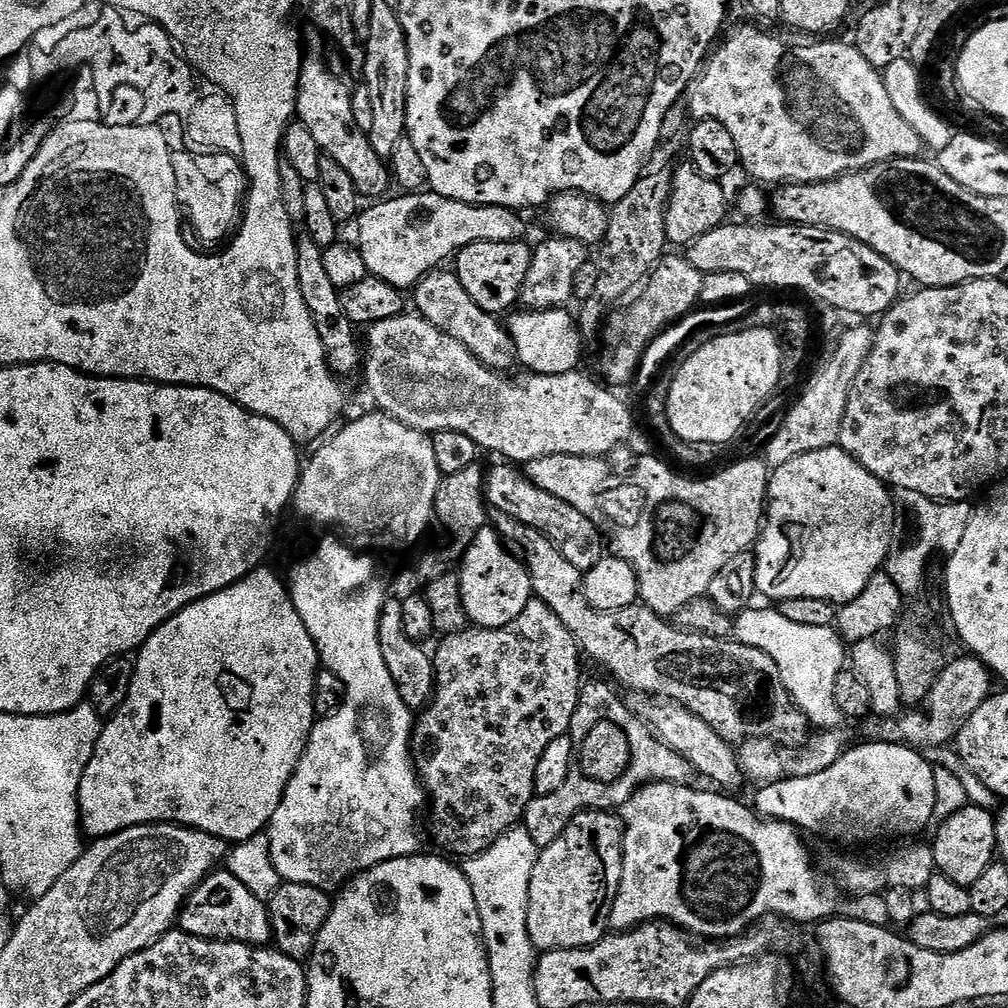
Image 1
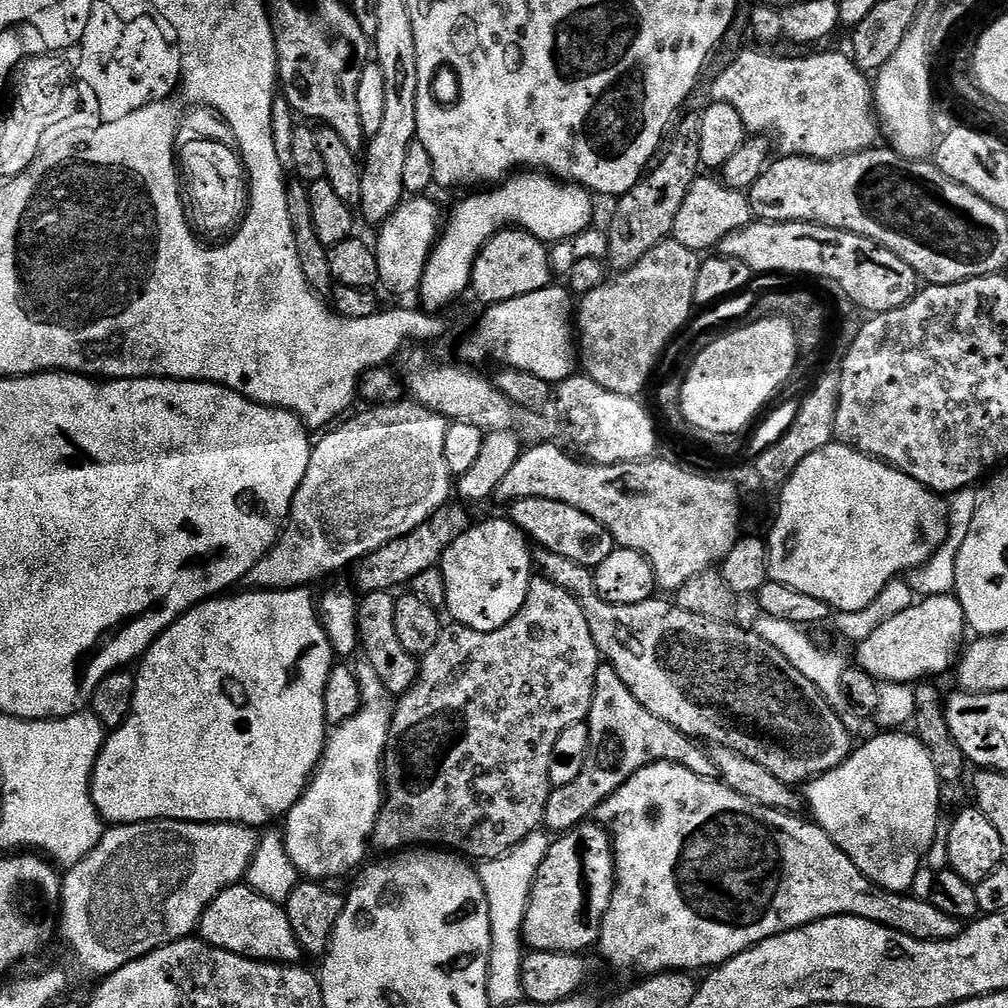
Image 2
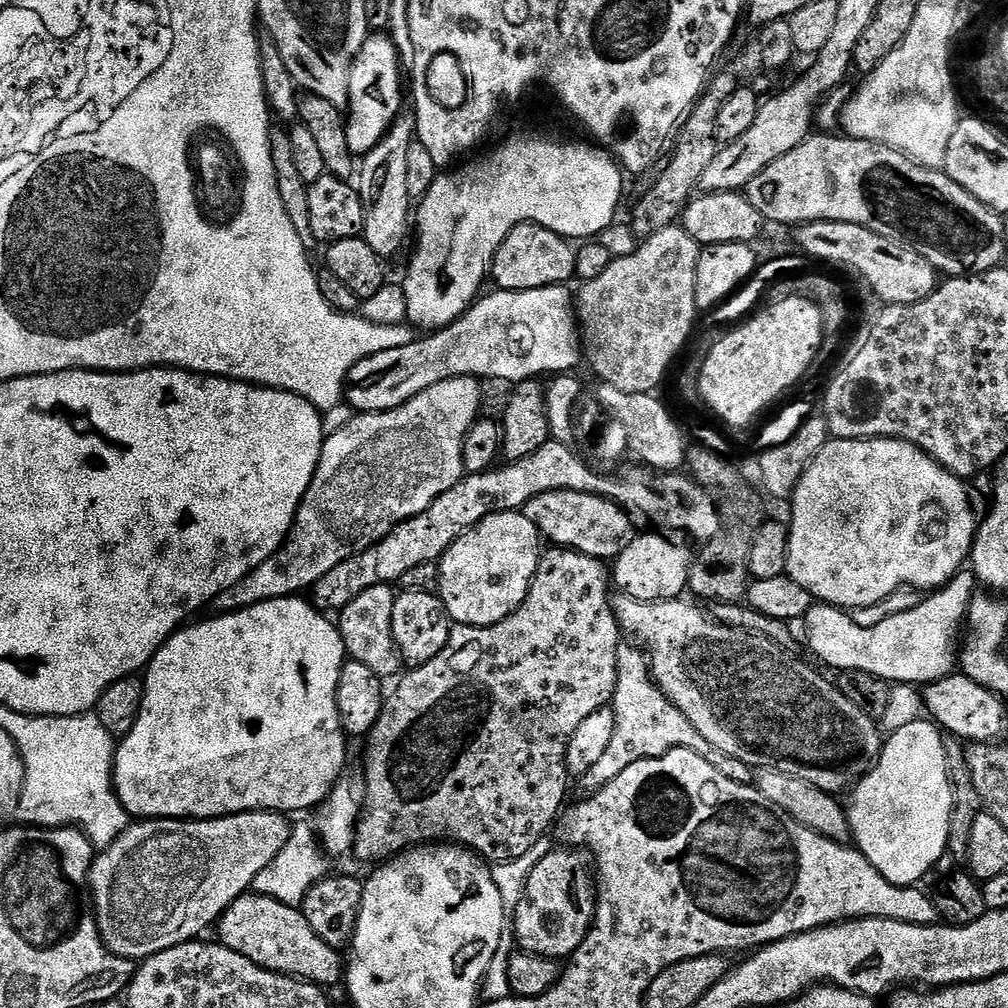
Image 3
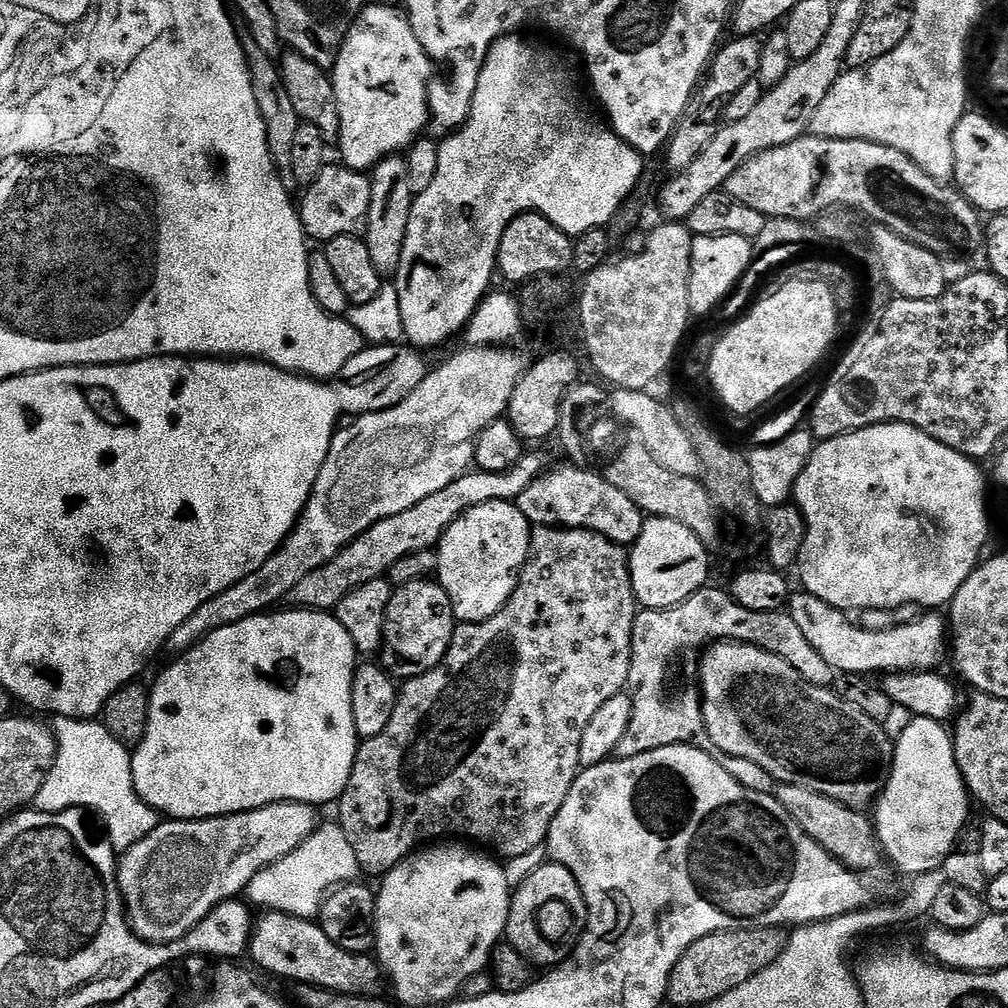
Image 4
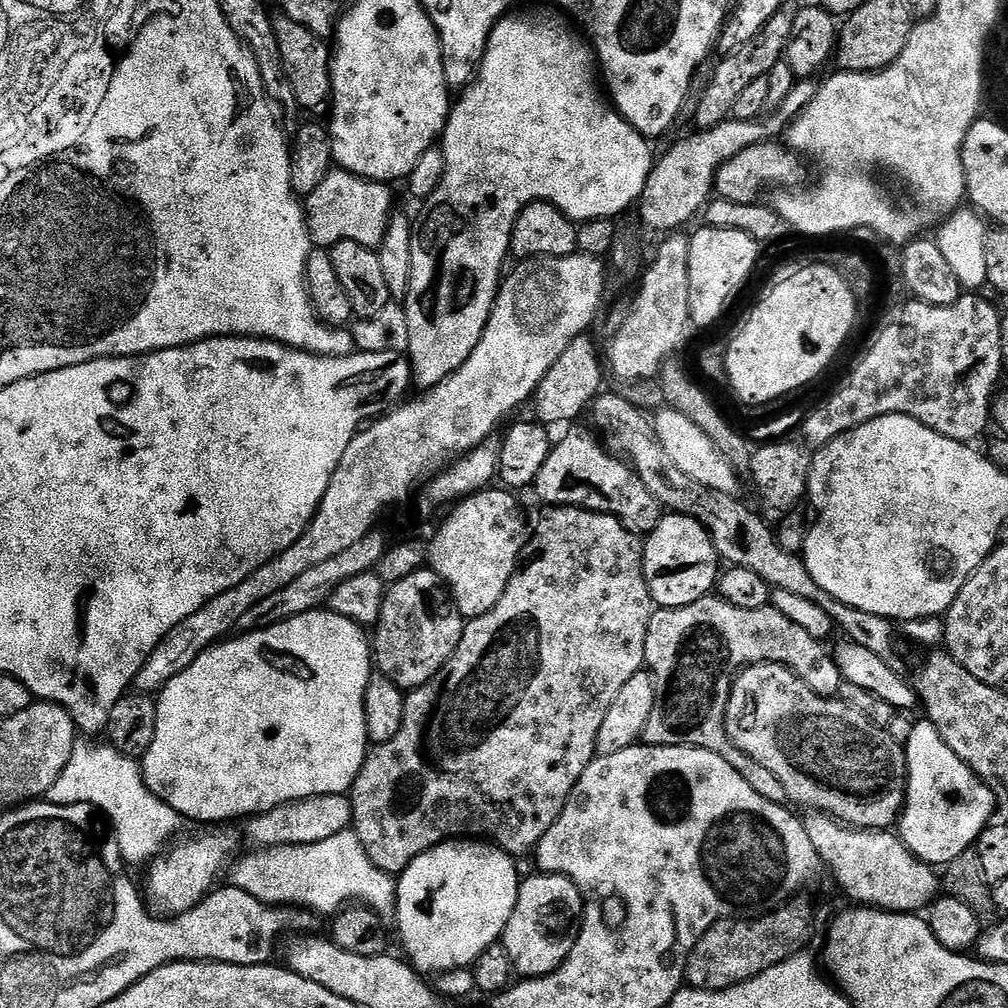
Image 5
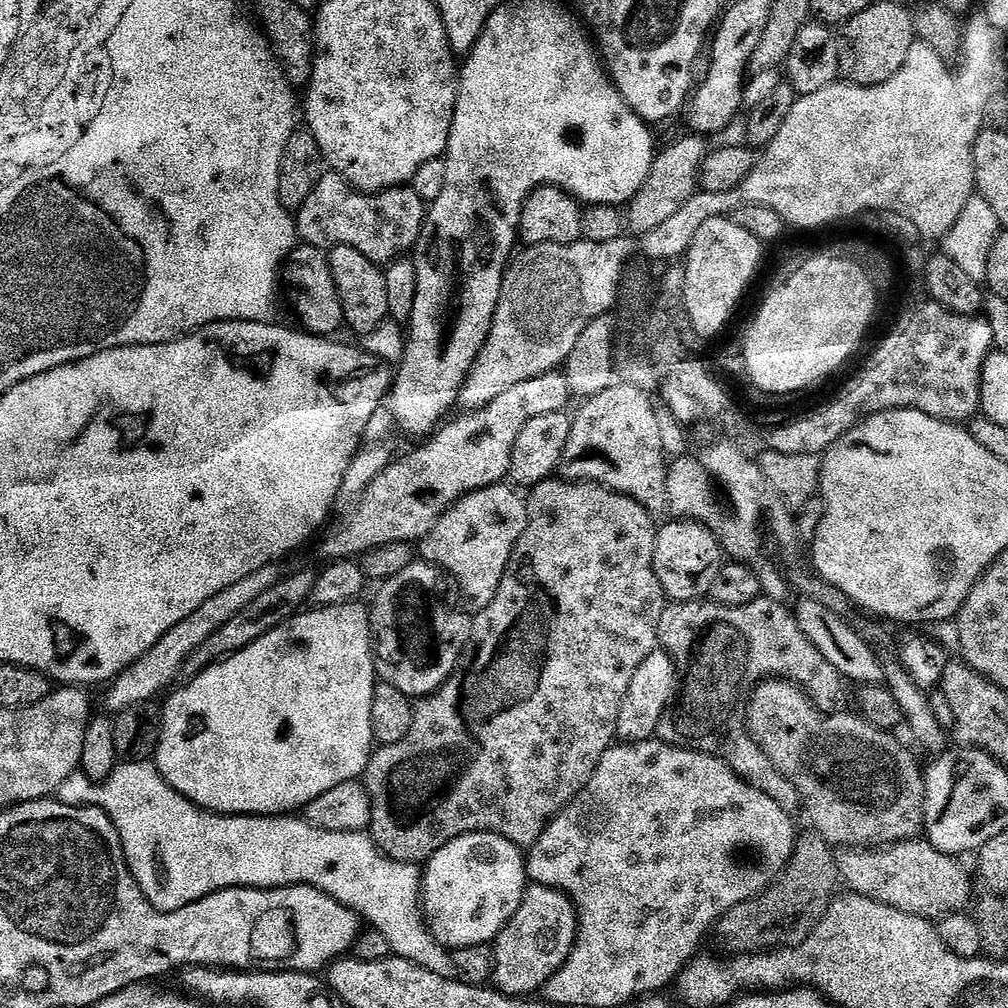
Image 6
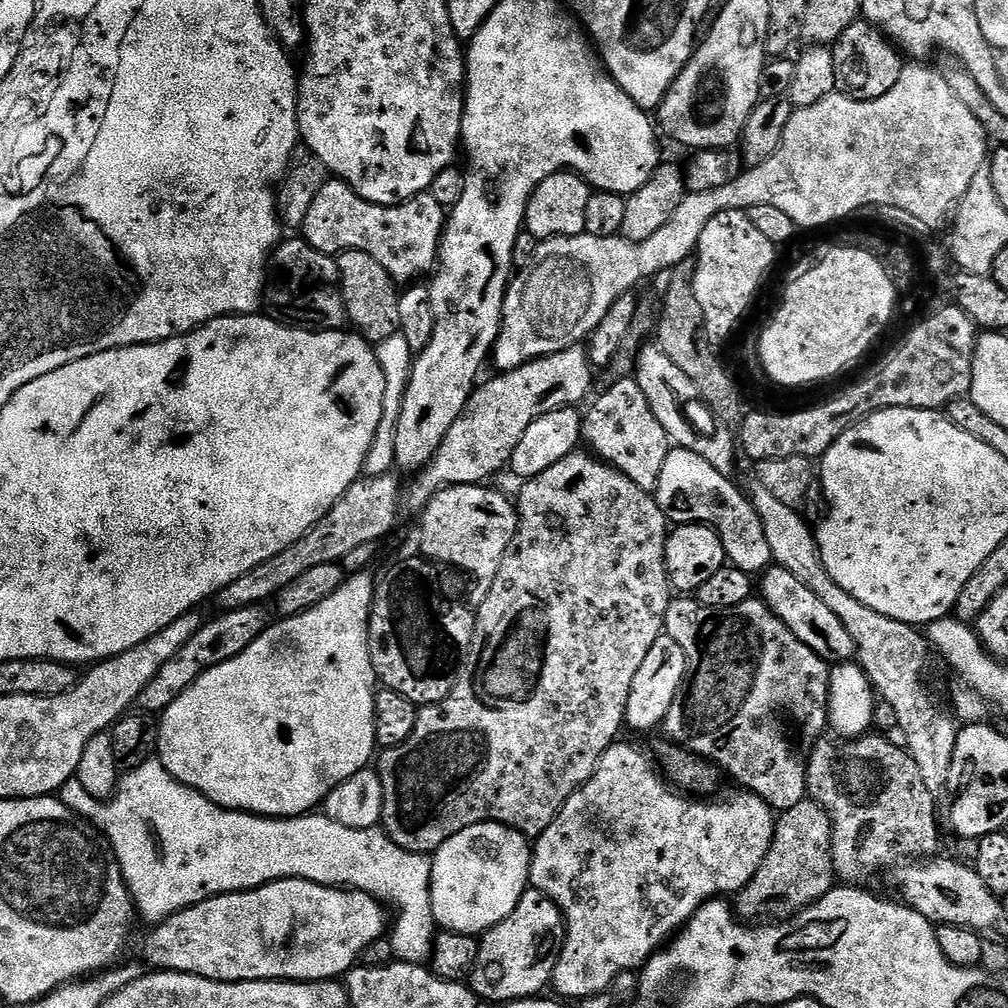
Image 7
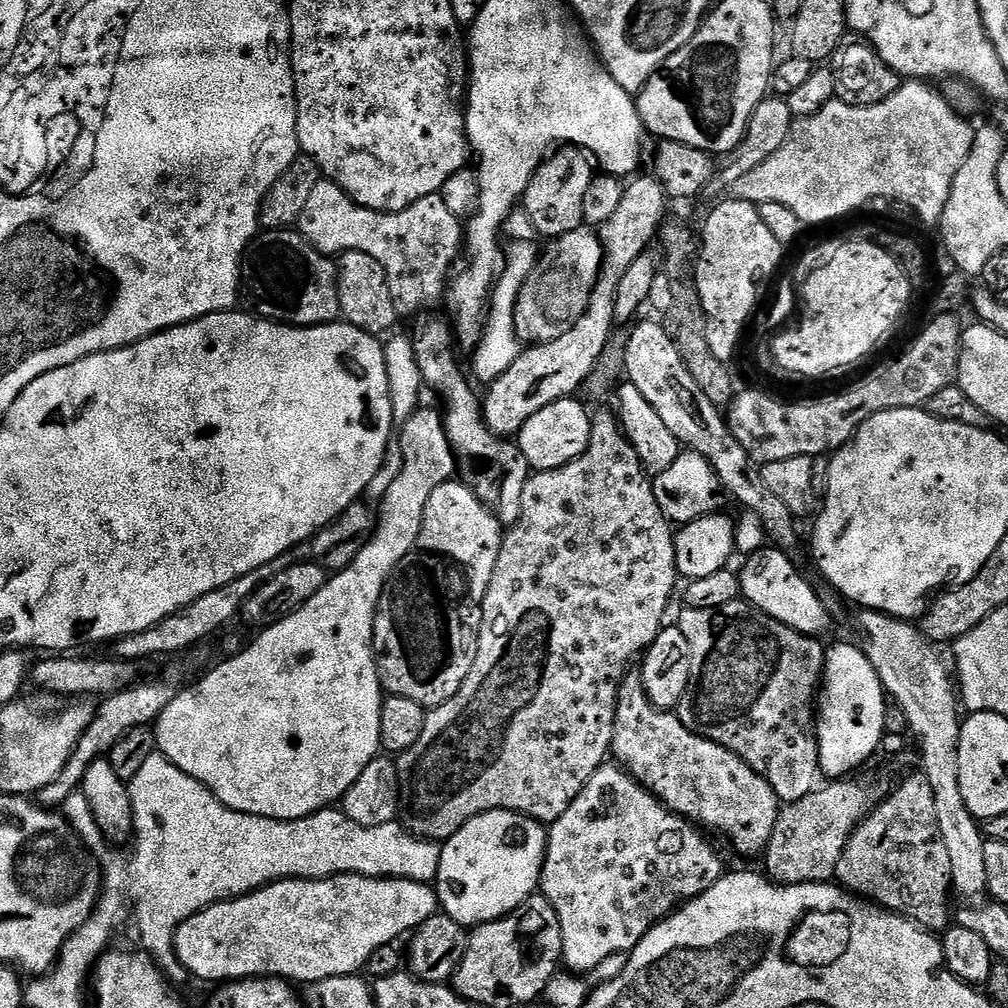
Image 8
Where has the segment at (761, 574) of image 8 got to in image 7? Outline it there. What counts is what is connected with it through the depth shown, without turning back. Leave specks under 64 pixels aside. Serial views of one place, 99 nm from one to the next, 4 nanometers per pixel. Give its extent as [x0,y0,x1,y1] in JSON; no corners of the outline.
[758,566,855,662]

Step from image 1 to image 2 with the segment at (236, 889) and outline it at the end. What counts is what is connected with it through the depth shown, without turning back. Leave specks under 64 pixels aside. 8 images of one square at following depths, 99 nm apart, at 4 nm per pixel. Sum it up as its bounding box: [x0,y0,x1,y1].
[198,883,302,964]

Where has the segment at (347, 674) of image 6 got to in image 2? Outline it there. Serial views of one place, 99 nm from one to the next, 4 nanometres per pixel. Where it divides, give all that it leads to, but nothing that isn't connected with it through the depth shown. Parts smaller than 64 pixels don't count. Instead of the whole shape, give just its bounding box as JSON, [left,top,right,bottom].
[92,587,334,826]

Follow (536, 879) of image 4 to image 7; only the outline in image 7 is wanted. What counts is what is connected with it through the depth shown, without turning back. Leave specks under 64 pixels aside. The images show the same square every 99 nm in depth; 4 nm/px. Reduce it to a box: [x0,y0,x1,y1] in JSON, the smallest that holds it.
[470,890,564,1006]

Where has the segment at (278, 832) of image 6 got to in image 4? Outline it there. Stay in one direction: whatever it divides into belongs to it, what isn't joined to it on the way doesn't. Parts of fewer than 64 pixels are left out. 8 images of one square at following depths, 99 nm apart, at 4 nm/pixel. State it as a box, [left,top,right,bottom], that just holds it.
[34,719,360,921]

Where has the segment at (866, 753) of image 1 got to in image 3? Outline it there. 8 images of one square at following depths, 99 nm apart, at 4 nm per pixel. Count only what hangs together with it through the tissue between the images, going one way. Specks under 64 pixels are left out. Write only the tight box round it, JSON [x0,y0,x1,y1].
[846,718,952,888]

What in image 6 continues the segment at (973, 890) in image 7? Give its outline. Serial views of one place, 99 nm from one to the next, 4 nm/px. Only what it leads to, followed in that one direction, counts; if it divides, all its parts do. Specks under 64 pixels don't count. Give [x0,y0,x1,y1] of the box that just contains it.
[834,838,972,921]

